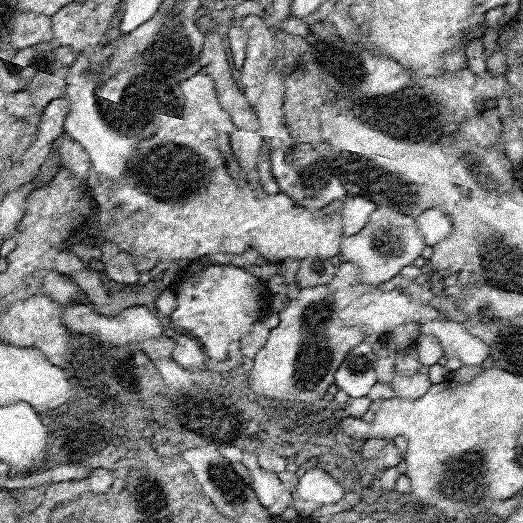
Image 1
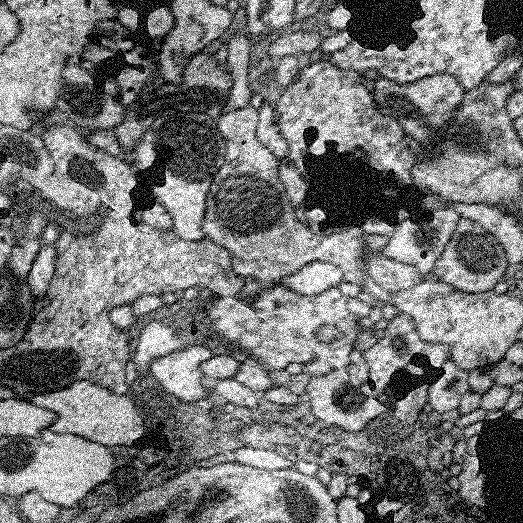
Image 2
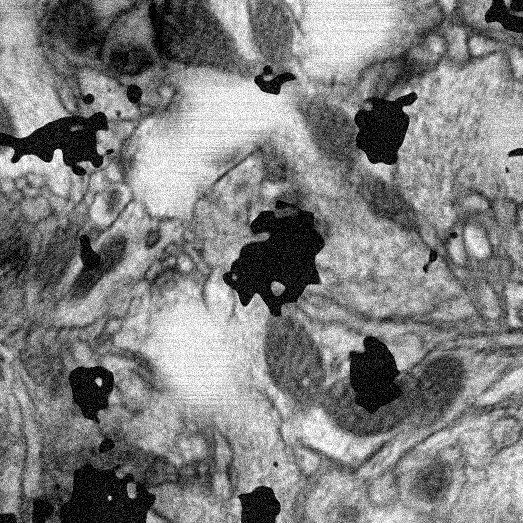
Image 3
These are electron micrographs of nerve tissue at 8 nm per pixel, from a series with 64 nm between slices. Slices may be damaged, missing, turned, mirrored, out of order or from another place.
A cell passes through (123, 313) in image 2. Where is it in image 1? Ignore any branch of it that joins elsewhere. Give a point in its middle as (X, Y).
(56, 286)

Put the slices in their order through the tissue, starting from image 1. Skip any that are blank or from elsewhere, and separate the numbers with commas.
1, 3, 2

